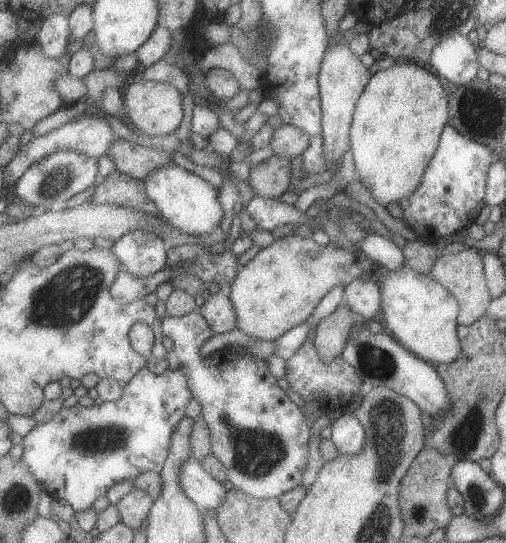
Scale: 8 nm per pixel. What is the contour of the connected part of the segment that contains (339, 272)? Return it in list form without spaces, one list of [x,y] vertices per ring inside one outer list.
[[[292,235],[263,248],[239,273],[231,299],[237,308],[238,327],[253,339],[277,342],[284,334],[305,324],[322,300],[342,284],[372,274],[376,263],[363,249],[348,251],[331,243],[320,246],[312,238]]]

